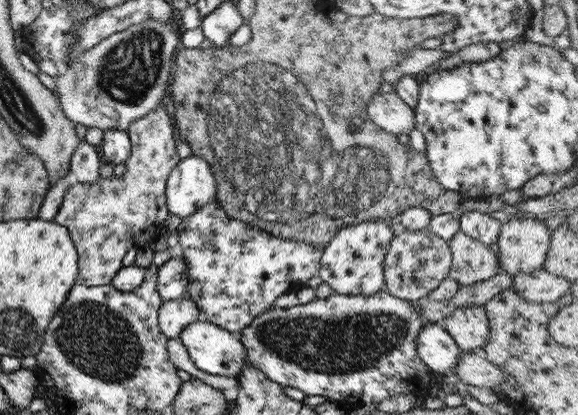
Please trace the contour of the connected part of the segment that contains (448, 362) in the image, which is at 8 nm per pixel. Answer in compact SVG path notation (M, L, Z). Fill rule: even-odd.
M427 322L417 333L416 353L431 372L445 374L457 365L459 350L441 324Z

